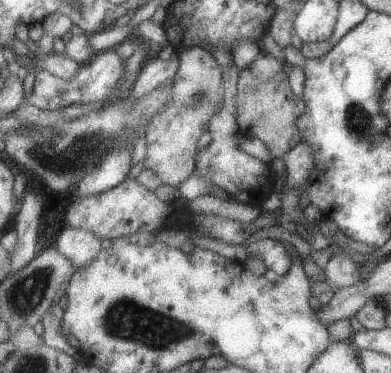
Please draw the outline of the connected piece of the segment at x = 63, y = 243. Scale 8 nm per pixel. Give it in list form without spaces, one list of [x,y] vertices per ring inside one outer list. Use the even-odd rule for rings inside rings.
[[[65,228],[57,236],[57,249],[71,264],[79,269],[86,266],[101,251],[102,239],[85,228]]]

